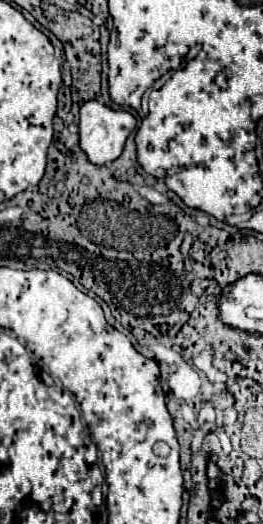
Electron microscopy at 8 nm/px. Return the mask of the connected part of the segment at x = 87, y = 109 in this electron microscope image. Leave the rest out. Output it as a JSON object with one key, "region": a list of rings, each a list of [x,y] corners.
{"region":[[[89,100],[81,106],[81,118],[79,118],[79,144],[83,148],[83,152],[87,154],[87,158],[93,162],[93,164],[107,164],[107,162],[113,162],[121,156],[123,152],[123,146],[125,146],[125,140],[127,136],[133,132],[137,120],[131,112],[125,112],[125,110],[113,110],[97,100]]]}

